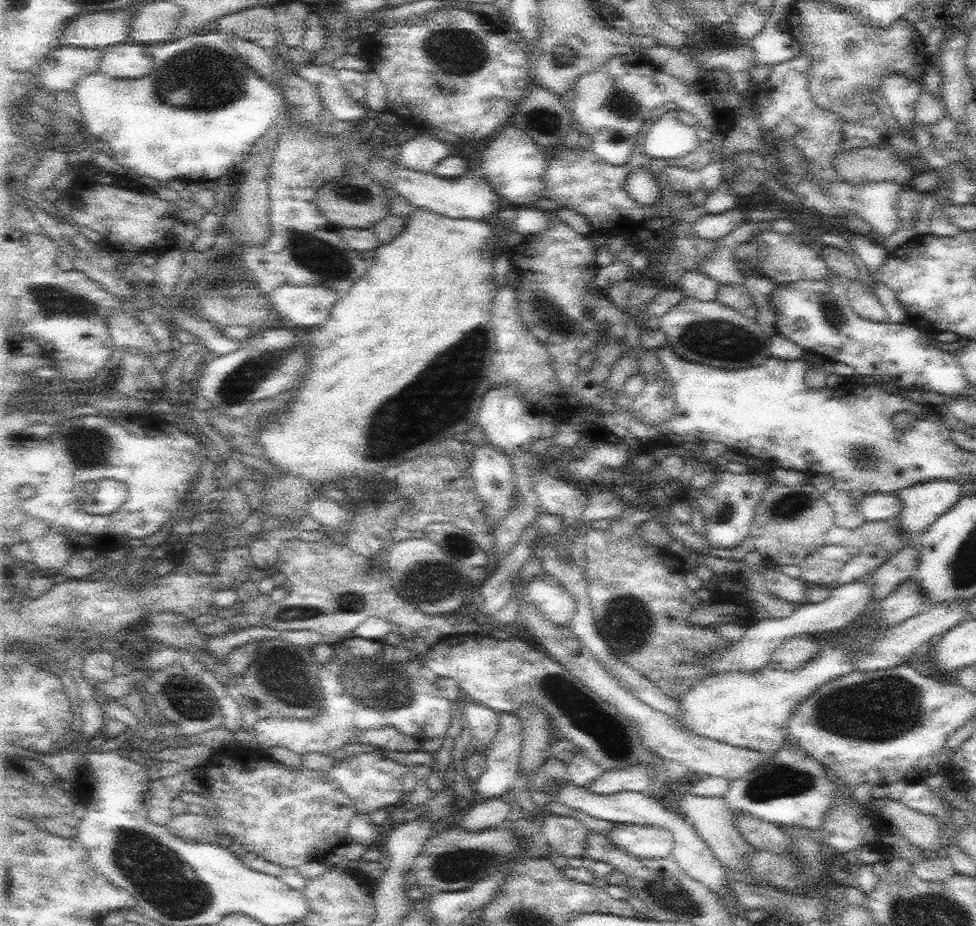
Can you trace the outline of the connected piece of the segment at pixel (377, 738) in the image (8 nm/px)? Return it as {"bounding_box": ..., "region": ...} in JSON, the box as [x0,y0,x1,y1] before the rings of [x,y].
{"bounding_box":[357,726,422,752],"region":[[[383,726],[382,728],[372,728],[365,730],[365,732],[359,732],[357,742],[400,752],[418,751],[422,744],[415,736],[406,736],[400,732],[399,728],[393,726]]]}

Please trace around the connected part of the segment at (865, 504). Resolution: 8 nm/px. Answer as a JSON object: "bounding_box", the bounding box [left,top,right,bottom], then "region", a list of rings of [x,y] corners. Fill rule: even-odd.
{"bounding_box":[859,493,902,522],"region":[[[872,493],[859,500],[859,509],[868,522],[896,519],[902,508],[902,499],[896,493]]]}

